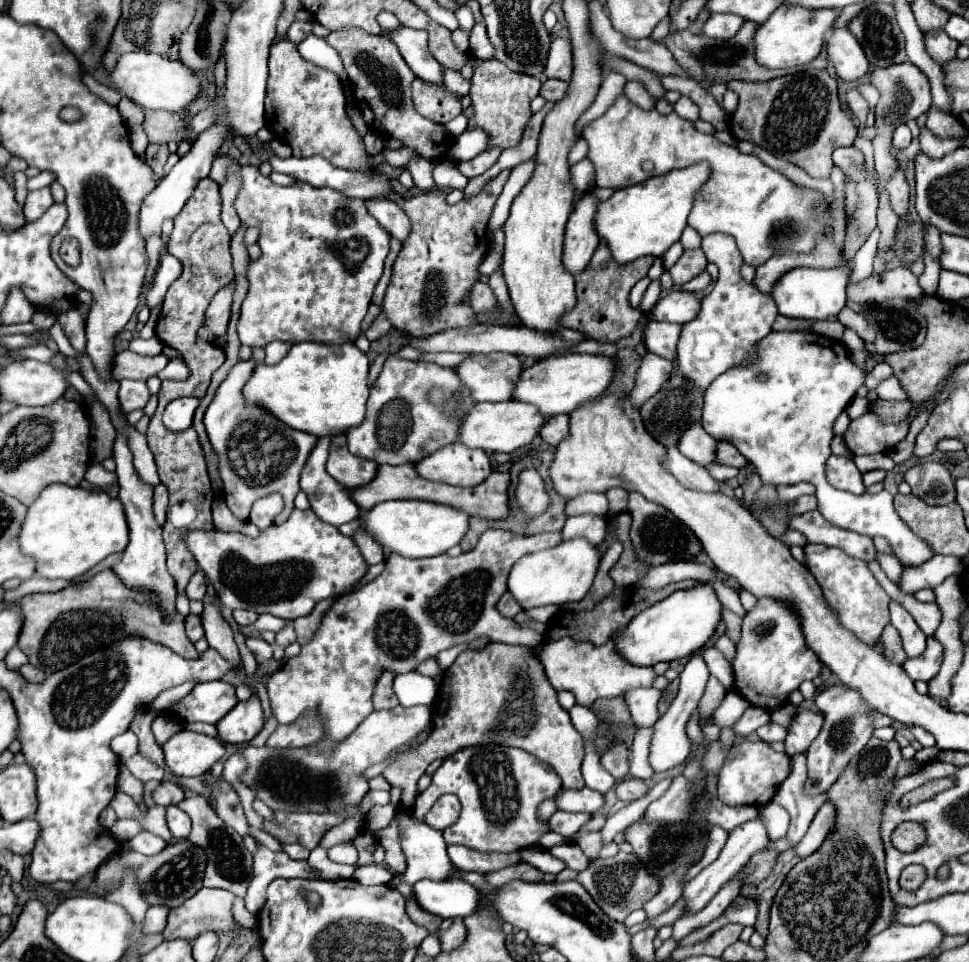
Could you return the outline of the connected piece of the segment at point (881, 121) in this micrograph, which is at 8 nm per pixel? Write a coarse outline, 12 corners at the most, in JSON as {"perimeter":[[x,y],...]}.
{"perimeter":[[910,62],[876,68],[874,156],[886,180],[898,162],[896,126],[932,106],[930,82]]}

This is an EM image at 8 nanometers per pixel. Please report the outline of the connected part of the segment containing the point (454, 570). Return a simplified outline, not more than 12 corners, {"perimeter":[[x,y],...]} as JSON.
{"perimeter":[[488,530],[456,558],[388,554],[270,678],[330,754],[384,670],[488,636],[542,642],[496,610],[514,562],[562,532]]}

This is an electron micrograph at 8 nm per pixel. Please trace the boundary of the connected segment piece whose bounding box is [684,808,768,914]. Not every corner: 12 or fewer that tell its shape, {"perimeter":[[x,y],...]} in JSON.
{"perimeter":[[762,808],[730,832],[710,866],[684,886],[688,914],[702,910],[768,844]]}

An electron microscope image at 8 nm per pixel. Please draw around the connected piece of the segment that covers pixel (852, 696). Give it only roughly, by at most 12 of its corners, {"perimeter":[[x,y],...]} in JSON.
{"perimeter":[[848,686],[814,702],[822,734],[806,752],[806,790],[826,792],[872,738],[872,706]]}

